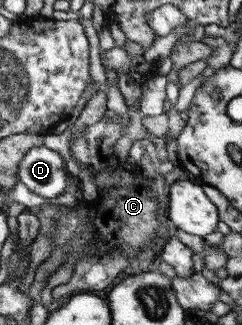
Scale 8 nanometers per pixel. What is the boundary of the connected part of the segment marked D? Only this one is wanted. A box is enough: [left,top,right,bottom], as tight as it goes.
[18,146,66,199]

